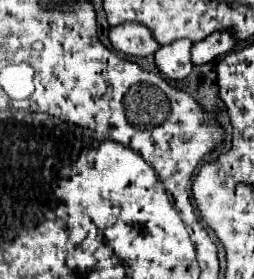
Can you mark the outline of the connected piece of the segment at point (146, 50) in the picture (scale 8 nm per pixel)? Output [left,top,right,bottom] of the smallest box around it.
[108,22,160,56]

